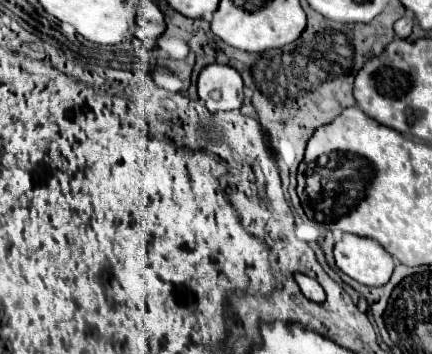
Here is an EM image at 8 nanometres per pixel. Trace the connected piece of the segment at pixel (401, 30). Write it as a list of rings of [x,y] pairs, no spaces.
[[[403,16],[403,18],[399,18],[399,20],[395,22],[395,34],[397,34],[399,38],[407,38],[407,36],[411,34],[413,24],[415,24],[413,16]]]

